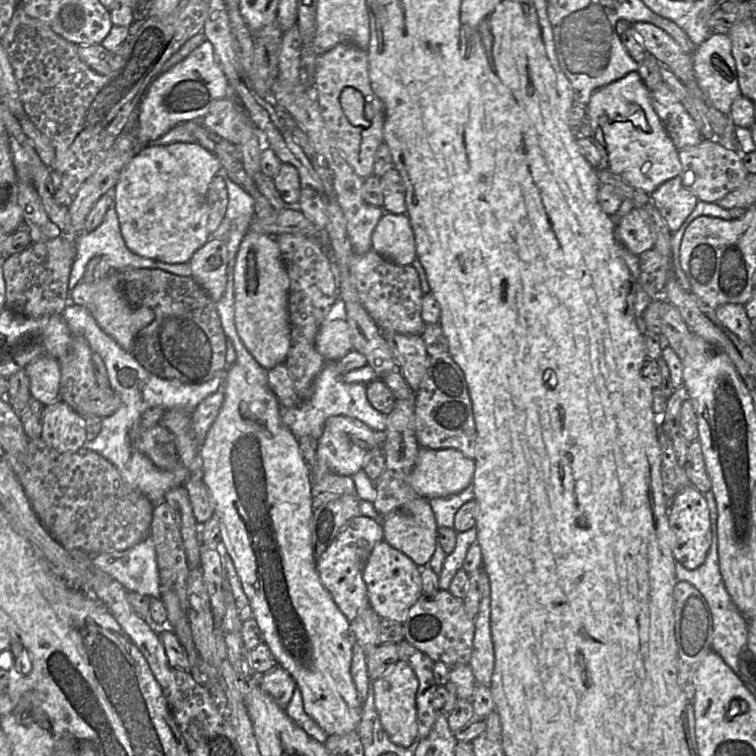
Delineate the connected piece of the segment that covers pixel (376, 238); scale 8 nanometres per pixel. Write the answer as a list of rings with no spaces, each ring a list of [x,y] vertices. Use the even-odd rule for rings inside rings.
[[[384,213],[373,231],[372,248],[396,264],[411,265],[417,251],[409,216]]]

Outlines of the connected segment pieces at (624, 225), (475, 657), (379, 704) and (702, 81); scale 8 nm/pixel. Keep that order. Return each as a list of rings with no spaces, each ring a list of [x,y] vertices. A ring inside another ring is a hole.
[[[633,208],[624,215],[618,226],[615,226],[616,239],[630,252],[640,255],[654,247],[655,238],[647,215],[637,208]]]
[[[487,572],[483,576],[483,591],[481,594],[479,612],[474,620],[475,632],[473,652],[470,667],[474,673],[477,684],[490,686],[495,665],[494,645],[490,623],[491,591]]]
[[[398,661],[388,672],[373,681],[374,704],[382,727],[396,745],[413,749],[418,741],[416,694],[418,678],[405,661]]]
[[[714,33],[699,44],[692,54],[694,74],[698,86],[712,105],[723,114],[730,114],[734,99],[741,93],[735,60],[732,56],[732,43],[727,33]]]

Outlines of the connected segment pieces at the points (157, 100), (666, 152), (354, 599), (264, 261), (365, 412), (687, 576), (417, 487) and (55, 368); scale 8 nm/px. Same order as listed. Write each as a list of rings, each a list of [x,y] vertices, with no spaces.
[[[207,39],[183,61],[164,73],[160,73],[148,87],[137,113],[139,140],[147,146],[175,126],[200,121],[218,101],[234,95],[215,55],[214,47]]]
[[[637,71],[596,89],[586,106],[592,138],[607,167],[623,181],[648,194],[681,172],[678,149],[656,114],[651,92]]]
[[[359,515],[339,531],[332,544],[316,561],[322,585],[349,622],[370,606],[363,571],[373,548],[382,540],[384,540],[383,522]]]
[[[248,230],[234,267],[234,323],[249,353],[268,371],[285,363],[291,344],[290,280],[273,236]]]
[[[336,362],[326,363],[315,379],[313,393],[308,399],[302,400],[295,408],[280,405],[280,416],[282,423],[297,439],[308,436],[316,439],[316,443],[323,434],[326,421],[333,416],[358,419],[376,431],[385,431],[387,424],[387,415],[377,411],[370,404],[367,398],[367,384],[345,382],[343,376],[338,372]]]
[[[710,490],[704,493],[709,509],[711,526],[711,545],[704,563],[694,569],[687,570],[680,564],[676,564],[675,574],[677,582],[687,582],[694,586],[705,598],[712,614],[713,641],[712,651],[717,653],[723,661],[740,678],[743,676],[739,669],[739,656],[744,649],[747,649],[749,620],[745,618],[737,609],[729,593],[727,592],[719,570],[719,560],[717,551],[717,504],[713,492]]]
[[[421,447],[417,462],[410,474],[410,485],[423,498],[441,498],[457,494],[467,488],[475,472],[475,462],[454,448],[431,449]]]
[[[43,355],[26,367],[30,379],[30,394],[45,407],[53,404],[60,396],[59,360]]]

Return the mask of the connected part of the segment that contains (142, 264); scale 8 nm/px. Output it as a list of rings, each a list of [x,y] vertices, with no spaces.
[[[115,202],[110,205],[107,210],[104,219],[99,227],[91,233],[82,232],[76,235],[75,238],[75,248],[76,255],[74,262],[71,267],[70,277],[69,277],[69,289],[70,293],[73,291],[73,288],[83,280],[88,262],[96,256],[107,258],[110,264],[111,269],[122,270],[126,268],[146,268],[146,269],[160,269],[166,271],[170,274],[192,277],[192,271],[189,263],[182,264],[167,264],[155,259],[146,258],[132,252],[126,245],[120,228],[120,222],[117,217]]]

